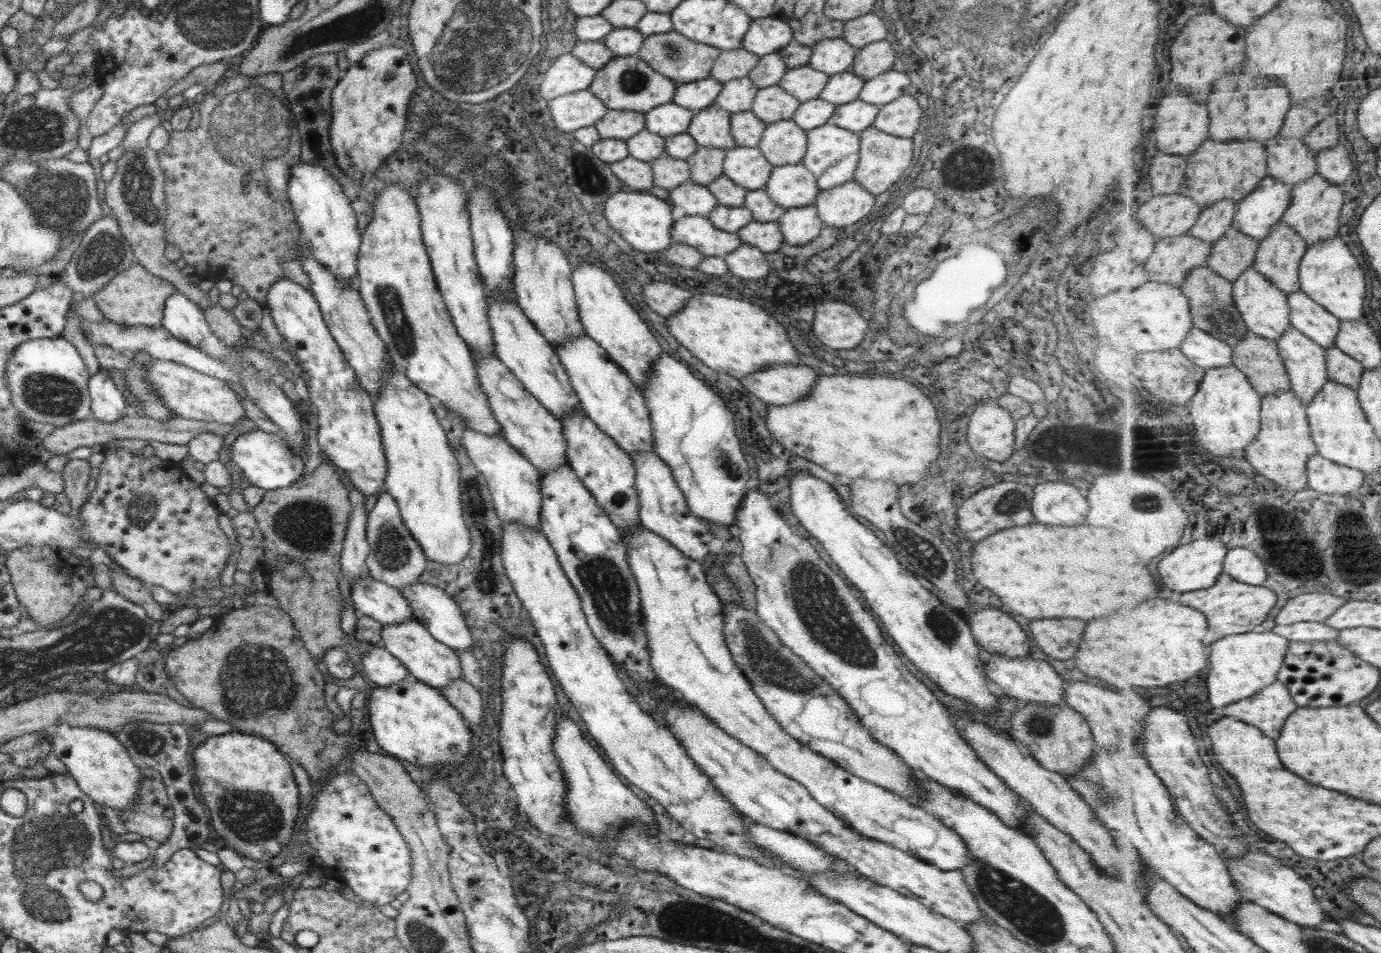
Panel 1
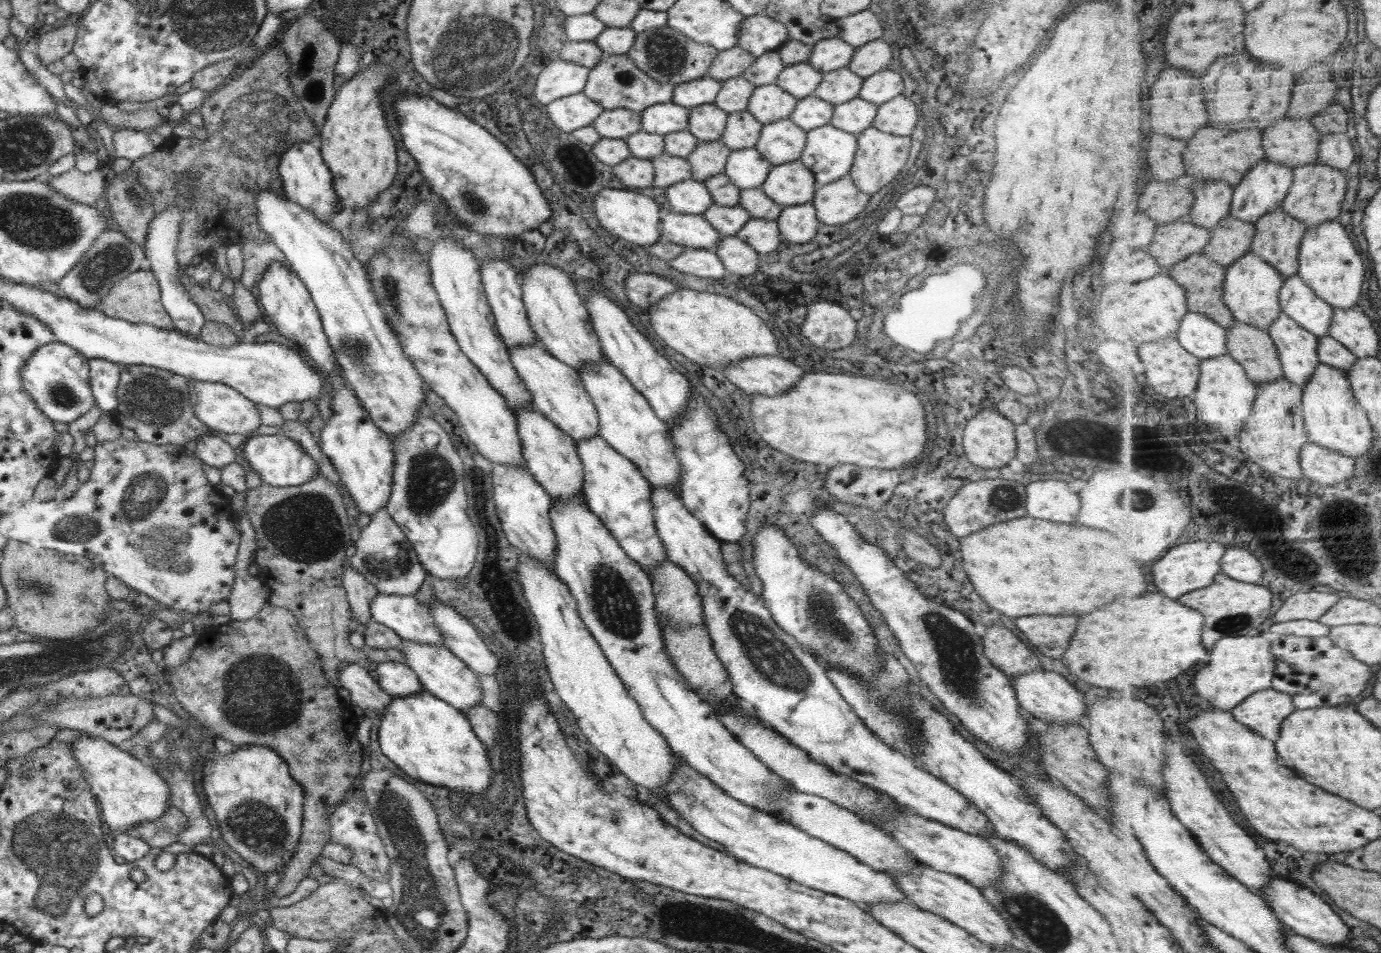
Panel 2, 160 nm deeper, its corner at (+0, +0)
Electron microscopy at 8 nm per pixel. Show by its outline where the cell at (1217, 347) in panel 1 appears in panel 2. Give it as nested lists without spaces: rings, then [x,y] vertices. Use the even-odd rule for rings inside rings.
[[[1190,311],[1177,336],[1184,348],[1201,359],[1218,359],[1229,354],[1227,328],[1210,315]]]

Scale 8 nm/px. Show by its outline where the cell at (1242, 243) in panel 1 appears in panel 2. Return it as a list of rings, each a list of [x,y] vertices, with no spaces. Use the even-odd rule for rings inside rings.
[[[1230,215],[1224,217],[1213,232],[1205,253],[1228,268],[1252,251],[1257,224]]]

